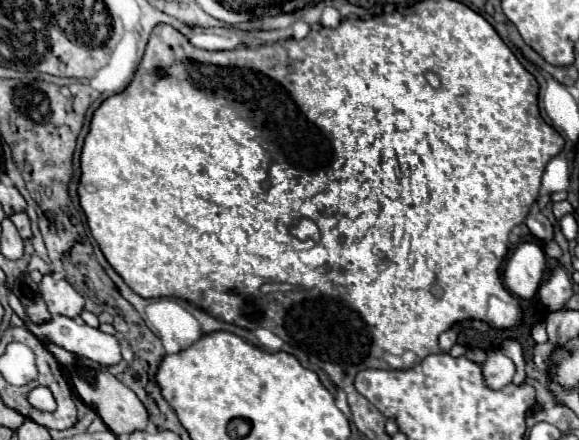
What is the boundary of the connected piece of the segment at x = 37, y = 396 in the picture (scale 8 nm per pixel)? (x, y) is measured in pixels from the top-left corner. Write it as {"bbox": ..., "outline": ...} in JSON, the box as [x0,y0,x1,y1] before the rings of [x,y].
{"bbox":[27,386,57,412],"outline":[[[45,386],[33,388],[33,390],[29,392],[27,400],[29,400],[29,404],[31,404],[33,408],[37,408],[37,410],[41,410],[41,412],[53,412],[53,410],[57,408],[51,390],[45,388]]]}

